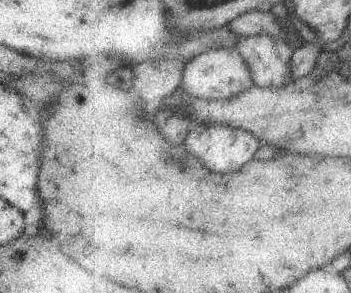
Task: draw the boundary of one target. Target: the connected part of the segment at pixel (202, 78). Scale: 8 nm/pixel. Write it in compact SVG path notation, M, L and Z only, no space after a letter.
M236 46L211 49L190 60L184 69L183 85L185 85L185 91L191 93L193 98L227 101L253 89L257 83L247 59Z

